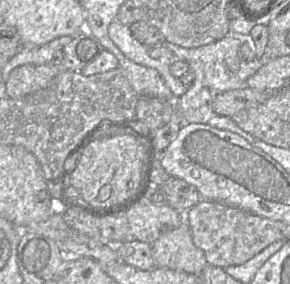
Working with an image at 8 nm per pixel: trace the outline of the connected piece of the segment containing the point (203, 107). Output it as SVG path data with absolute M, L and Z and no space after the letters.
M229 32L228 35L220 40L194 48L181 47L168 41L163 44L172 51L177 59L186 61L190 66L189 71L193 71L195 75L192 86L181 97L174 100L174 106L183 122L203 123L218 129L228 130L240 135L254 145L255 140L260 139L241 129L231 117L219 115L212 108L212 100L216 94L231 89L247 87L247 79L266 63L266 58L255 58L251 61L245 61L240 58L240 47L243 41L247 39L249 39L249 34L242 35Z

